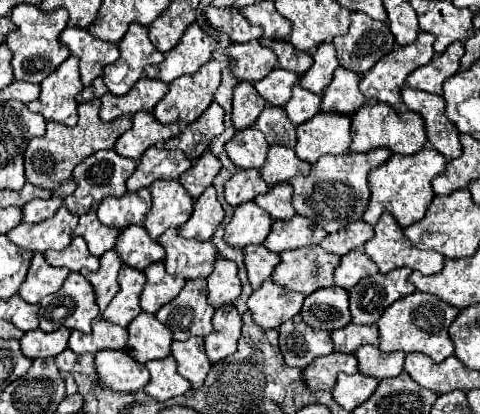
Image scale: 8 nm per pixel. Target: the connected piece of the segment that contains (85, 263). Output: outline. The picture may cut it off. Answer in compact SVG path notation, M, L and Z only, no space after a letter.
M73 237L69 247L63 251L45 251L45 261L53 267L67 267L69 271L97 271L99 269L99 259L93 257L81 237Z

